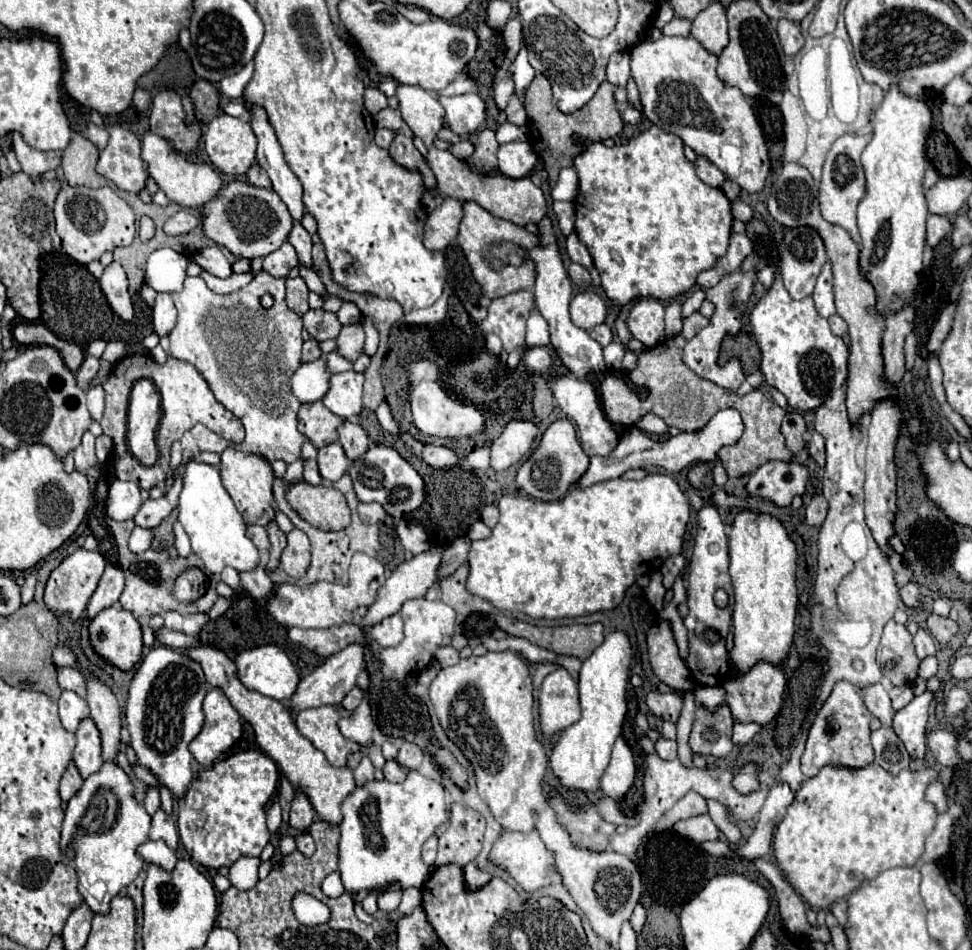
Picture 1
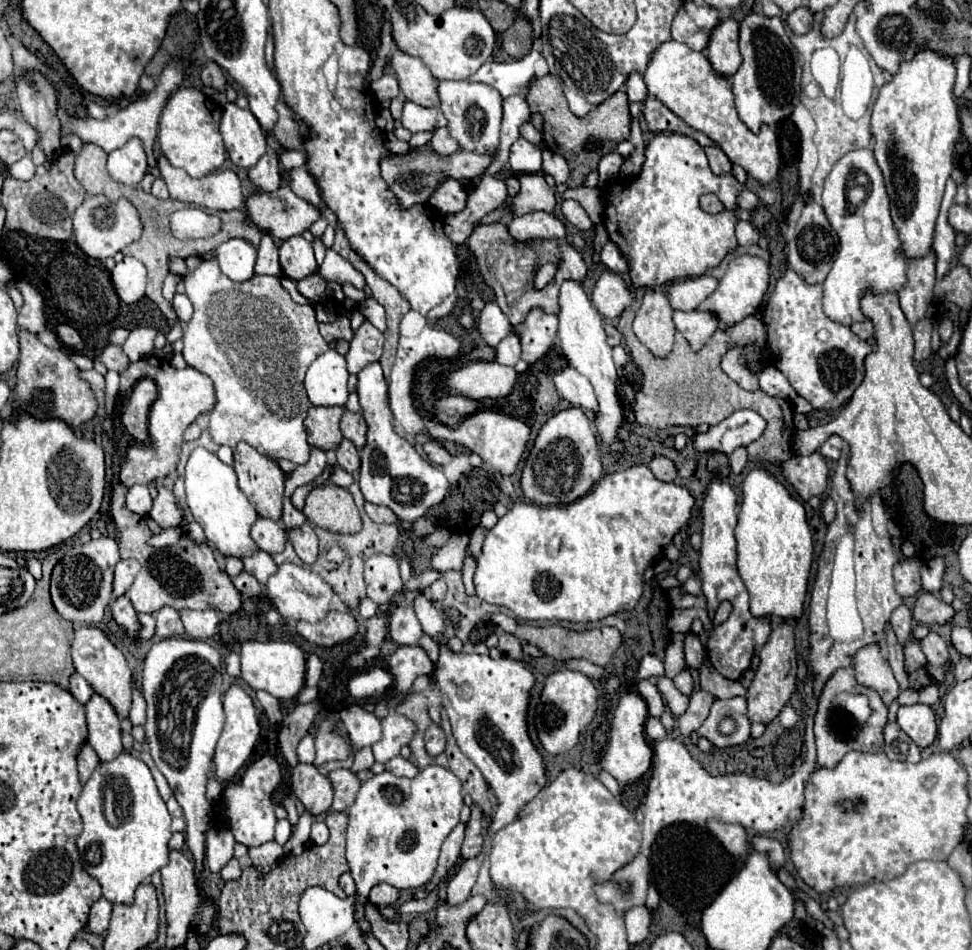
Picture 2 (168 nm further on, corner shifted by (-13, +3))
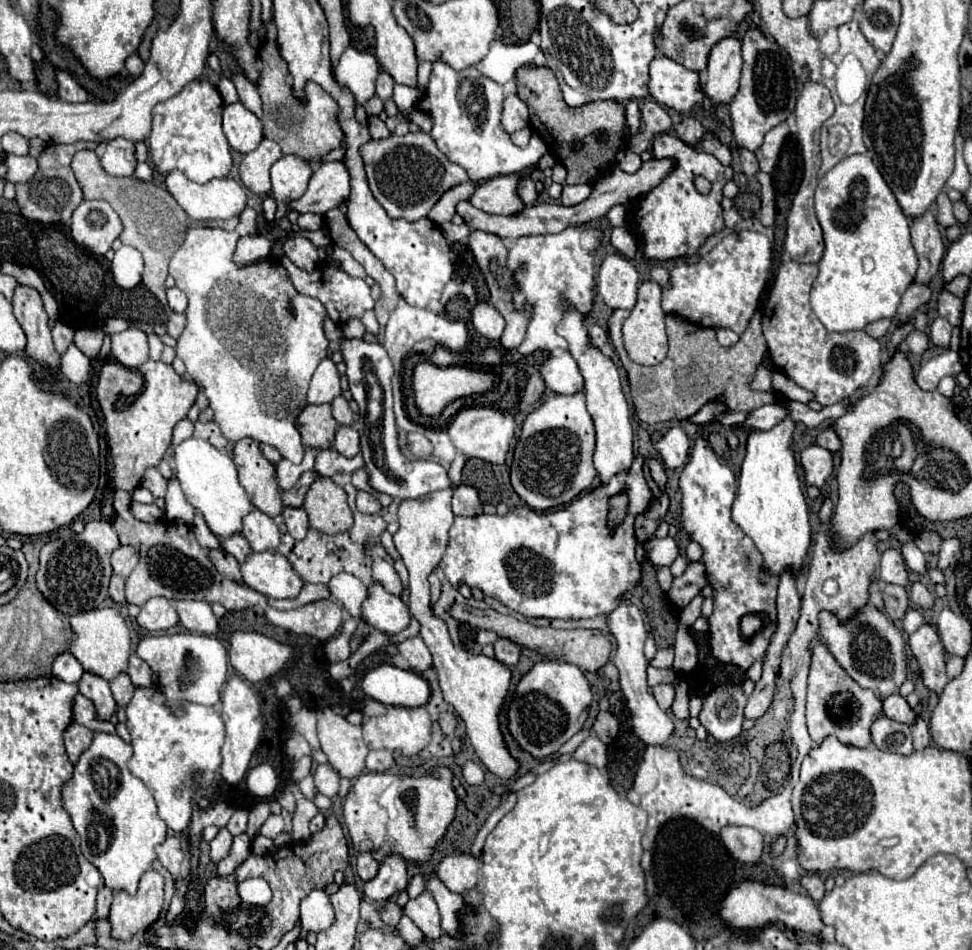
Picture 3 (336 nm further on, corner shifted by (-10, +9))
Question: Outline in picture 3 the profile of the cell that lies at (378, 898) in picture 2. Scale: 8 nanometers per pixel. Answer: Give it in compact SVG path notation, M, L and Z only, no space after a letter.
M360 852L360 854L358 854L356 872L358 872L358 876L360 876L364 882L376 876L376 872L378 872L378 862L374 860L374 856L372 856L370 852Z

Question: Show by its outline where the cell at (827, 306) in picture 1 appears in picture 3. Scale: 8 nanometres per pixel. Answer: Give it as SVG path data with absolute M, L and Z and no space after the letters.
M864 154L848 156L838 162L826 176L820 178L816 188L816 218L824 232L824 256L818 262L818 276L812 284L810 306L818 320L830 332L864 330L866 324L880 318L894 318L900 298L914 282L918 258L910 242L910 218L904 216L894 192L884 182L880 170Z

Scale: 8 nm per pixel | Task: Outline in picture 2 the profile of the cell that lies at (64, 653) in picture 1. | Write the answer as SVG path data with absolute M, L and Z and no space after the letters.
M81 626L75 630L75 638L71 642L71 658L77 674L81 674L97 694L107 698L107 702L117 710L119 720L127 718L131 708L131 670L123 652L115 648L99 628Z

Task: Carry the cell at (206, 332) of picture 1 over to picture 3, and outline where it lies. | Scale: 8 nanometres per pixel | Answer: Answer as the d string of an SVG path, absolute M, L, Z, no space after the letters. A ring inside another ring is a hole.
M246 208L240 214L240 222L232 232L222 228L188 230L182 248L172 256L168 274L188 296L188 322L178 338L176 356L186 364L188 376L206 394L210 408L214 410L214 422L230 442L238 442L240 438L254 438L256 442L274 446L282 458L290 460L292 464L300 464L304 446L294 420L306 408L306 390L310 378L318 364L326 358L328 340L324 336L322 322L328 314L320 300L296 292L288 270L282 264L272 262L270 258L266 262L266 258L262 258L260 262L238 266L232 260L240 236L250 234L258 234L258 214L254 208ZM290 308L296 308L296 314L292 314Z

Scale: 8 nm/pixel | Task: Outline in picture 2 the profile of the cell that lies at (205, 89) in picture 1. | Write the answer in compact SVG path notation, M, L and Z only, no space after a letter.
M207 62L207 66L203 68L203 72L201 72L201 78L203 78L203 84L205 86L211 86L211 88L215 88L215 90L219 90L219 92L225 92L225 76L223 76L223 70L217 66L217 64L213 64L213 62Z

